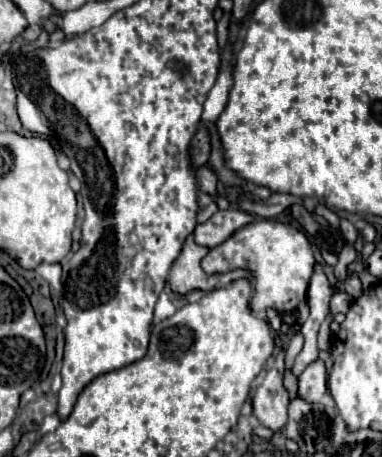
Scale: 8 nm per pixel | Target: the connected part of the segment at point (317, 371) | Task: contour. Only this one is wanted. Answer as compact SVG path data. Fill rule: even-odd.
M319 358L311 362L305 372L299 376L299 396L307 402L319 402L327 392L327 368L325 362Z

